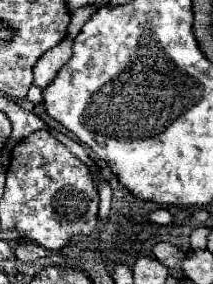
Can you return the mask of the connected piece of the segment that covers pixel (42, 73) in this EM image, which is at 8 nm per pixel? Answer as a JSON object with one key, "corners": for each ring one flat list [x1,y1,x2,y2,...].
{"corners":[[65,39,61,45,49,49,45,55,39,57,33,73,35,73,35,85,37,87,47,87,53,81,53,75,57,75,57,71,63,67,63,63,67,63,69,55,71,55,71,39]]}

